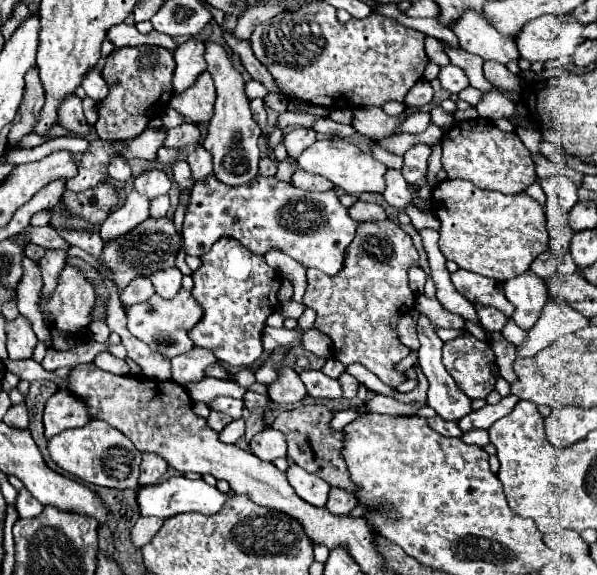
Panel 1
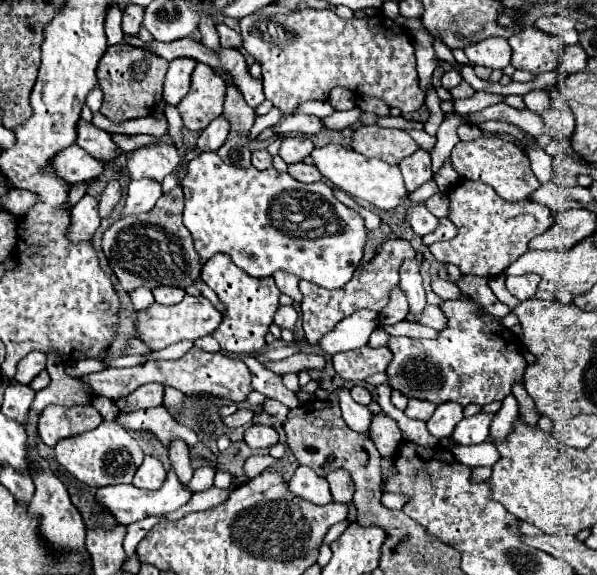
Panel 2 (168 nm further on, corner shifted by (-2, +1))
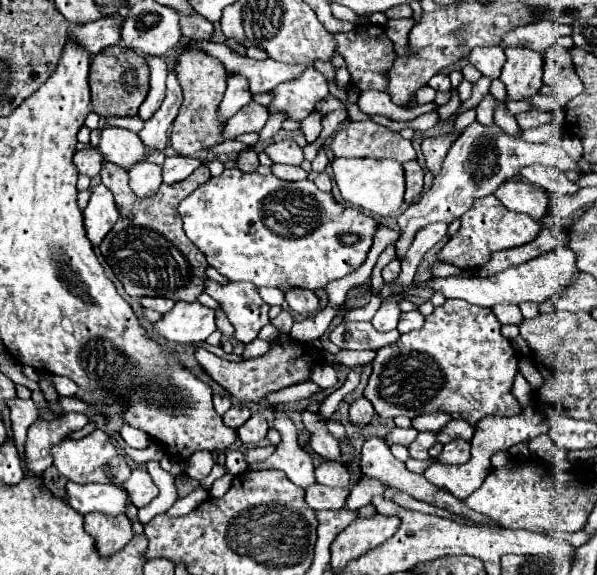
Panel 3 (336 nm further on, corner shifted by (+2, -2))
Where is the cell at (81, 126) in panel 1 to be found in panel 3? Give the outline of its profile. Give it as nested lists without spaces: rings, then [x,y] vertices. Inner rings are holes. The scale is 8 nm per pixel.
[[[106,159],[102,161],[100,177],[102,183],[114,193],[118,211],[122,215],[100,243],[100,251],[114,275],[122,281],[126,293],[130,297],[148,295],[168,297],[172,301],[196,301],[196,297],[204,291],[204,271],[208,263],[204,263],[204,255],[200,255],[200,251],[196,251],[196,247],[192,247],[190,239],[184,235],[178,205],[192,193],[192,189],[196,189],[196,185],[210,177],[208,165],[200,165],[180,183],[162,185],[152,199],[136,199],[128,187],[128,173]]]

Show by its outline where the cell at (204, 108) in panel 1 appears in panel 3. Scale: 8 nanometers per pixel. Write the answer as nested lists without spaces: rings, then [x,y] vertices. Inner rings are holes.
[[[188,51],[180,63],[174,67],[178,71],[178,81],[184,91],[184,103],[180,107],[178,117],[174,119],[172,125],[172,147],[178,155],[196,155],[202,149],[210,149],[222,141],[220,133],[222,127],[216,123],[216,107],[220,105],[220,99],[224,97],[226,91],[226,71],[216,63],[216,59],[208,59],[208,55],[200,55],[200,51]]]

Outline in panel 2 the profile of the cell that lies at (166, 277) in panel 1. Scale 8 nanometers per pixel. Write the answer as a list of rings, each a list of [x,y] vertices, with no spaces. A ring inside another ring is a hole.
[[[158,286],[152,290],[152,294],[154,294],[154,300],[158,304],[172,306],[172,304],[178,304],[186,292],[182,292],[180,288],[172,288],[172,286]]]

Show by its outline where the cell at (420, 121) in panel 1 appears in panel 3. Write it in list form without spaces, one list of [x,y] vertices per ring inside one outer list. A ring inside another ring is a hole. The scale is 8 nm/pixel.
[[[372,119],[350,121],[348,127],[342,127],[336,133],[330,147],[336,157],[394,159],[398,163],[416,159],[416,151],[408,139],[374,123]]]

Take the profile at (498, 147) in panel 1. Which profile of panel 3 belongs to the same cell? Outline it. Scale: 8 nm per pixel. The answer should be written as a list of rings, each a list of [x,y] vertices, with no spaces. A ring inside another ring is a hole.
[[[508,179],[496,189],[496,199],[510,211],[518,213],[528,213],[534,215],[538,221],[542,221],[548,213],[548,199],[546,191],[520,179]]]

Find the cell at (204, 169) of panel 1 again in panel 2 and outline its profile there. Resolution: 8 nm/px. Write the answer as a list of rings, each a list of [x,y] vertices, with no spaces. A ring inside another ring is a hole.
[[[218,116],[208,124],[208,128],[202,130],[198,138],[198,148],[202,152],[216,152],[226,138],[228,138],[228,120],[224,120],[224,116]]]

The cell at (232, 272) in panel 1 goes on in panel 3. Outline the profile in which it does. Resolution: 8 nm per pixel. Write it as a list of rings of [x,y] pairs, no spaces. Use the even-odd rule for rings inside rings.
[[[212,279],[204,281],[204,293],[214,297],[226,311],[234,325],[234,337],[242,343],[250,343],[258,337],[258,331],[270,321],[270,305],[264,303],[258,289],[252,283],[226,283],[220,285]]]

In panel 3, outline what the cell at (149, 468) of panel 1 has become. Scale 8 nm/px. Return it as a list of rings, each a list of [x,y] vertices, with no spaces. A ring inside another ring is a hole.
[[[134,469],[132,477],[124,483],[124,489],[128,491],[132,503],[138,509],[144,507],[144,505],[148,505],[158,495],[158,487],[154,485],[150,473],[144,471],[144,469]]]

